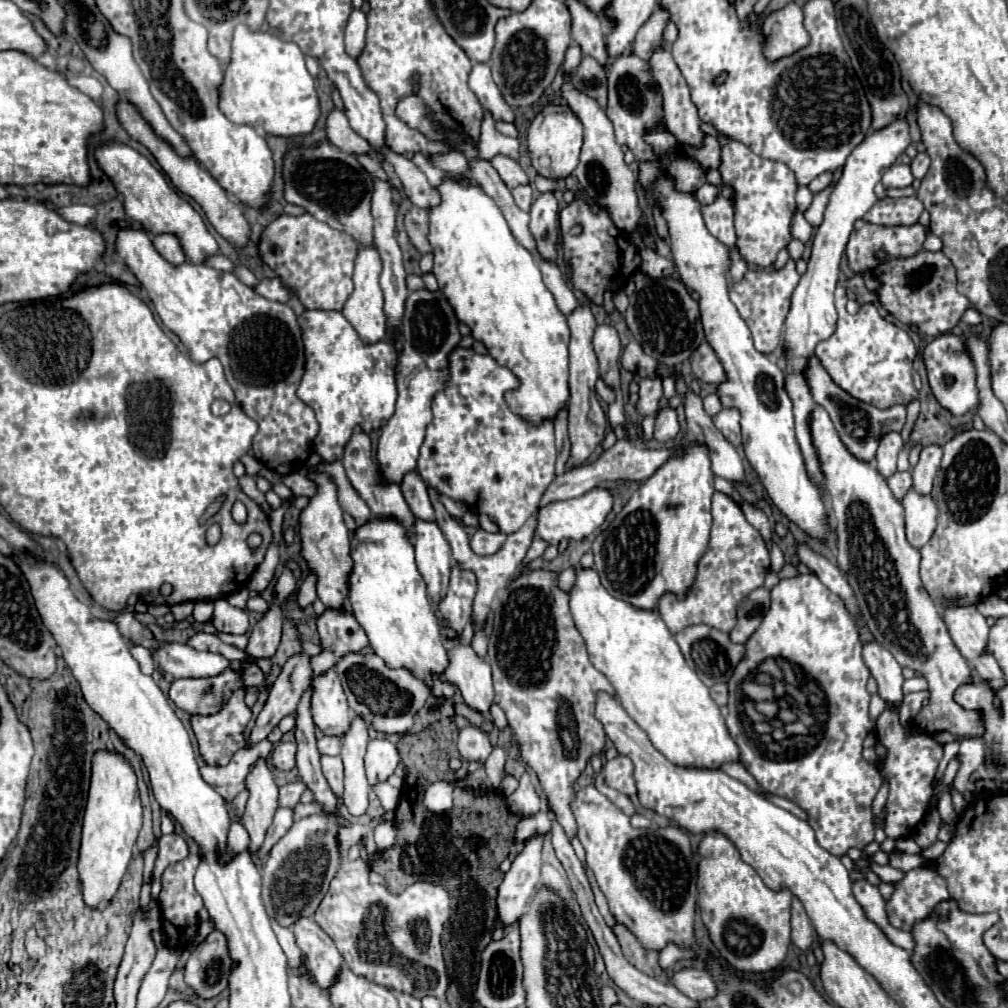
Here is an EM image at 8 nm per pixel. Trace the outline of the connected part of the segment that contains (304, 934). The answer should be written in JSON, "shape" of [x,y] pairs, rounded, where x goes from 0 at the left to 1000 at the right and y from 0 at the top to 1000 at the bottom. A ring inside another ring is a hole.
{"shape":[[[300,910],[292,916],[294,936],[304,947],[304,955],[308,965],[312,967],[313,975],[325,983],[329,975],[333,975],[333,967],[337,959],[341,959],[341,949],[333,941],[331,934],[315,920],[312,912]]]}

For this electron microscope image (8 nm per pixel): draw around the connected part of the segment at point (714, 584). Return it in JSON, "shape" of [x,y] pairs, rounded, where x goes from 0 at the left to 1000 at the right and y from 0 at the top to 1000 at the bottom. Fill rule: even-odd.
{"shape":[[[710,487],[705,497],[706,533],[702,547],[694,555],[690,578],[681,594],[673,594],[669,590],[659,590],[653,600],[653,608],[659,614],[661,622],[667,628],[677,626],[683,620],[700,618],[714,626],[724,626],[730,620],[730,602],[732,598],[748,584],[758,580],[758,572],[764,564],[764,551],[754,529],[740,517],[734,501]],[[728,549],[734,549],[730,553]]]}

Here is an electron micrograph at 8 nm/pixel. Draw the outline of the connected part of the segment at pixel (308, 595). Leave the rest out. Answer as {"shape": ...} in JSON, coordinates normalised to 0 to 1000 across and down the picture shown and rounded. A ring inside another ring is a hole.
{"shape":[[[308,566],[308,568],[304,570],[304,574],[300,576],[300,580],[298,580],[298,586],[296,586],[296,600],[298,600],[298,602],[310,600],[312,594],[313,594],[313,570]]]}

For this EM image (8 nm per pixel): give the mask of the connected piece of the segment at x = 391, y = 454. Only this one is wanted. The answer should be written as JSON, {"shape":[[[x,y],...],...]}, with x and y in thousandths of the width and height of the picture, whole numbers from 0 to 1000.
{"shape":[[[417,287],[407,291],[399,316],[399,338],[399,352],[393,364],[393,410],[379,424],[373,445],[373,459],[377,459],[377,471],[381,471],[381,475],[389,475],[389,479],[397,479],[397,475],[405,467],[413,465],[421,428],[423,422],[429,418],[429,394],[444,380],[444,352],[456,340],[454,316],[438,289],[429,291],[425,287]]]}

